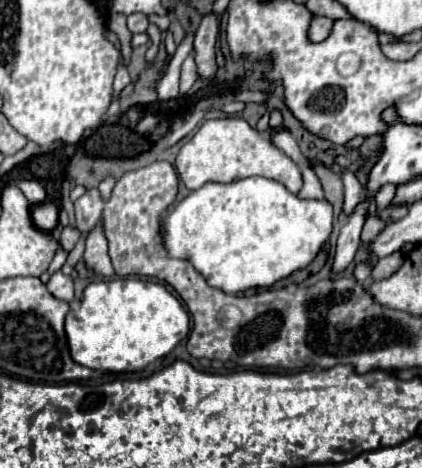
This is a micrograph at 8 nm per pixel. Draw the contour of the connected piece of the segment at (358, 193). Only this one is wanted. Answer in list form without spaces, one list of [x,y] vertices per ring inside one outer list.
[[[350,170],[343,172],[342,179],[344,184],[344,208],[342,210],[346,216],[350,216],[356,210],[356,206],[366,200],[366,190],[364,190],[364,184]]]

